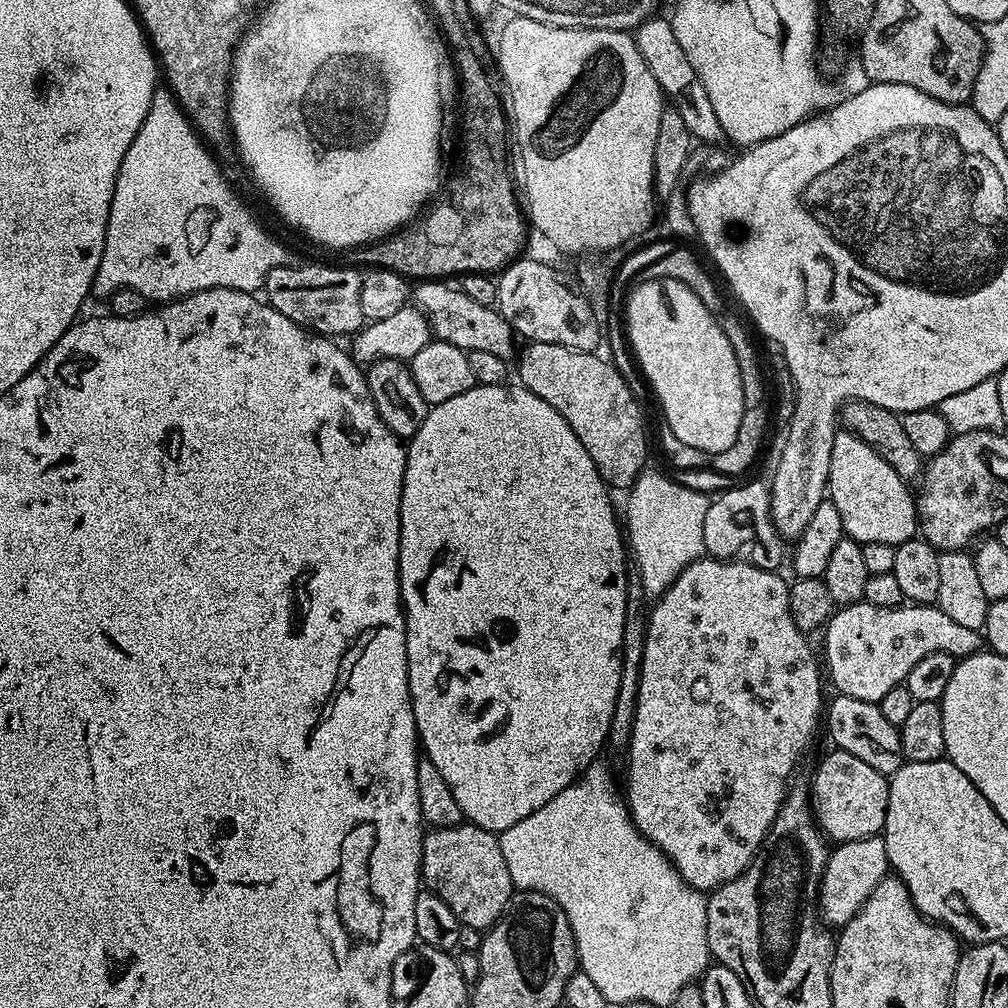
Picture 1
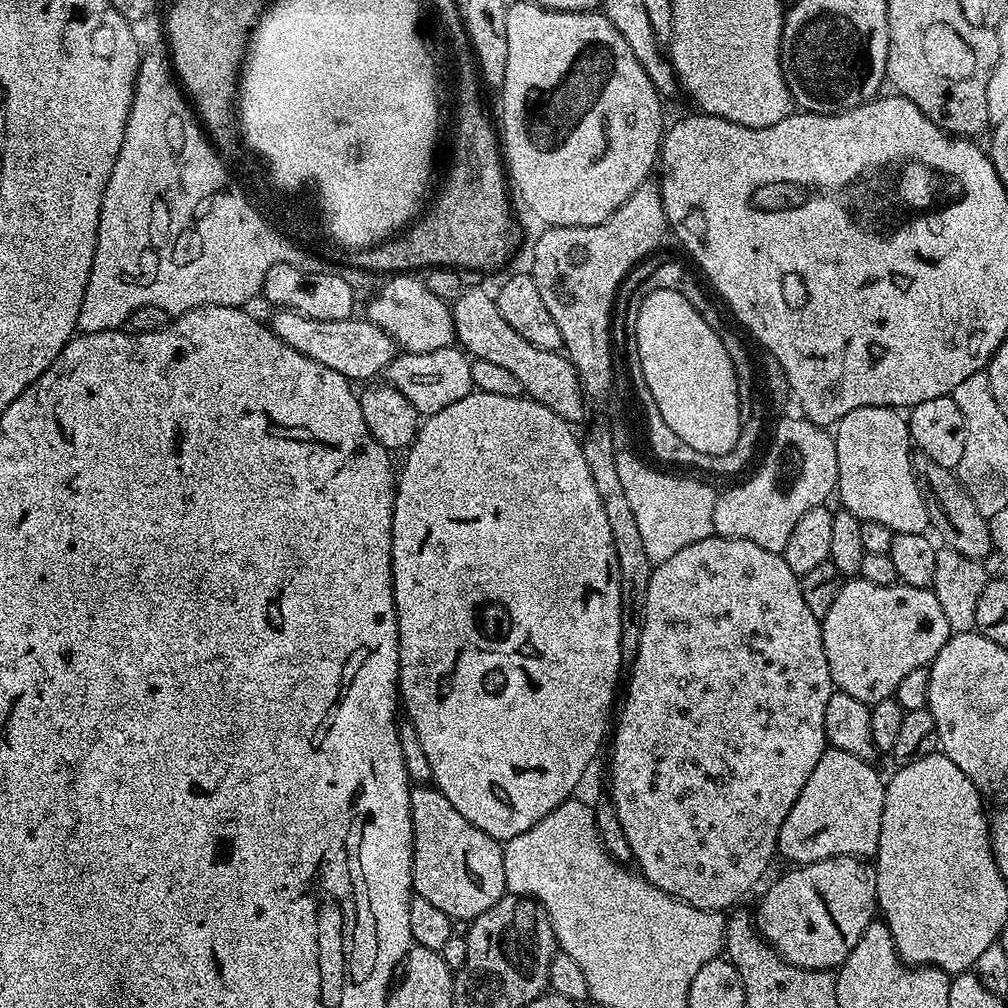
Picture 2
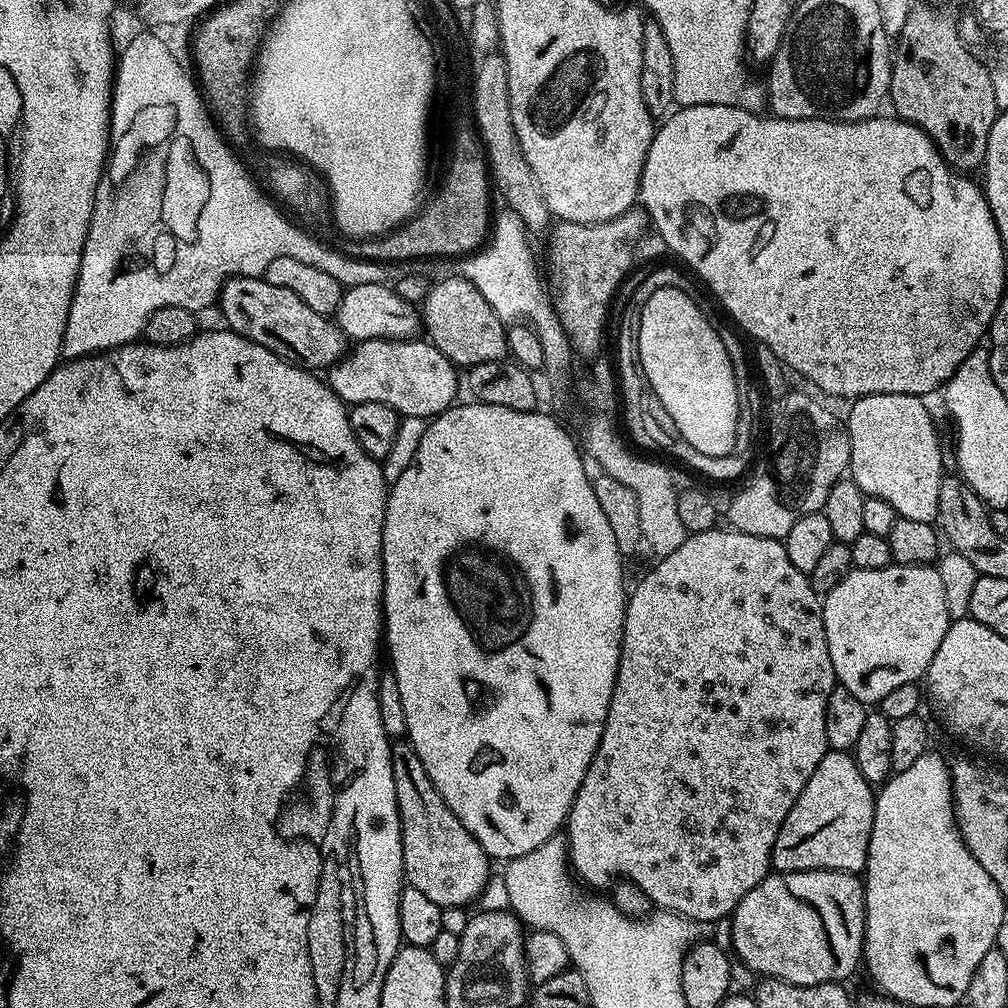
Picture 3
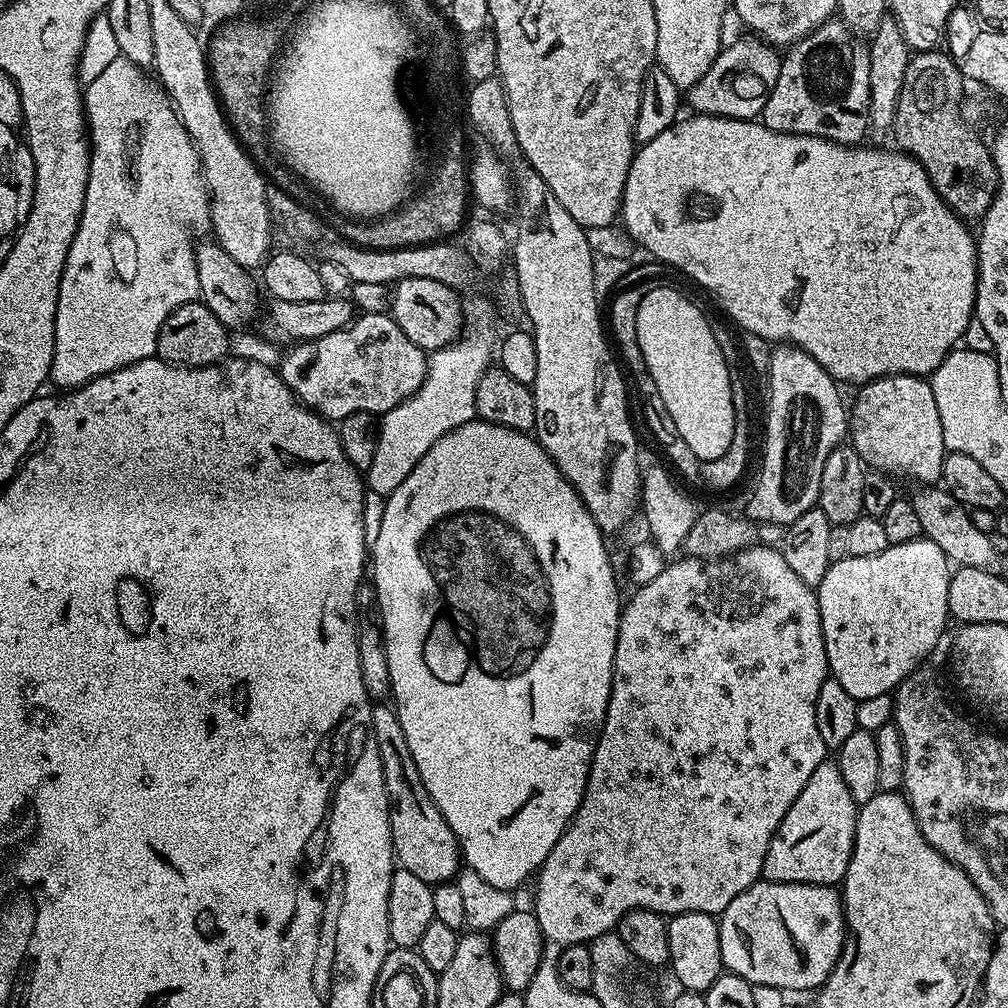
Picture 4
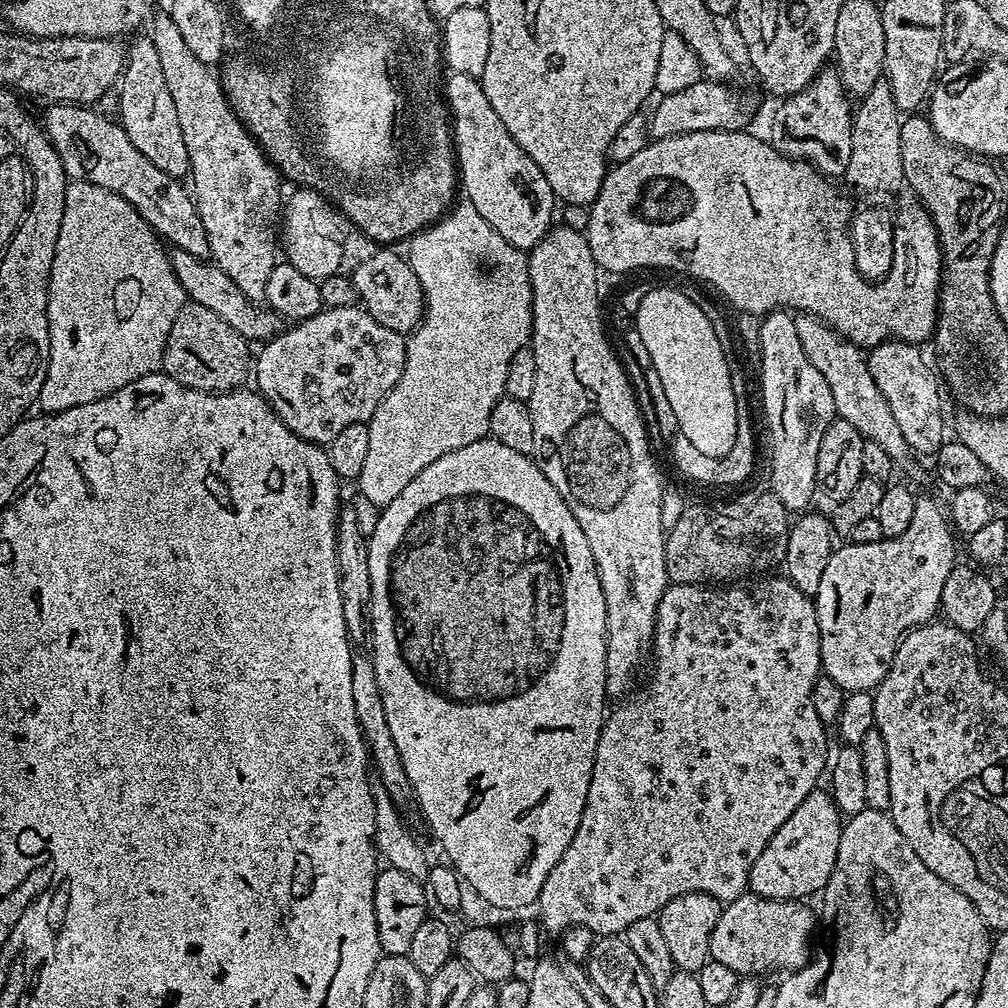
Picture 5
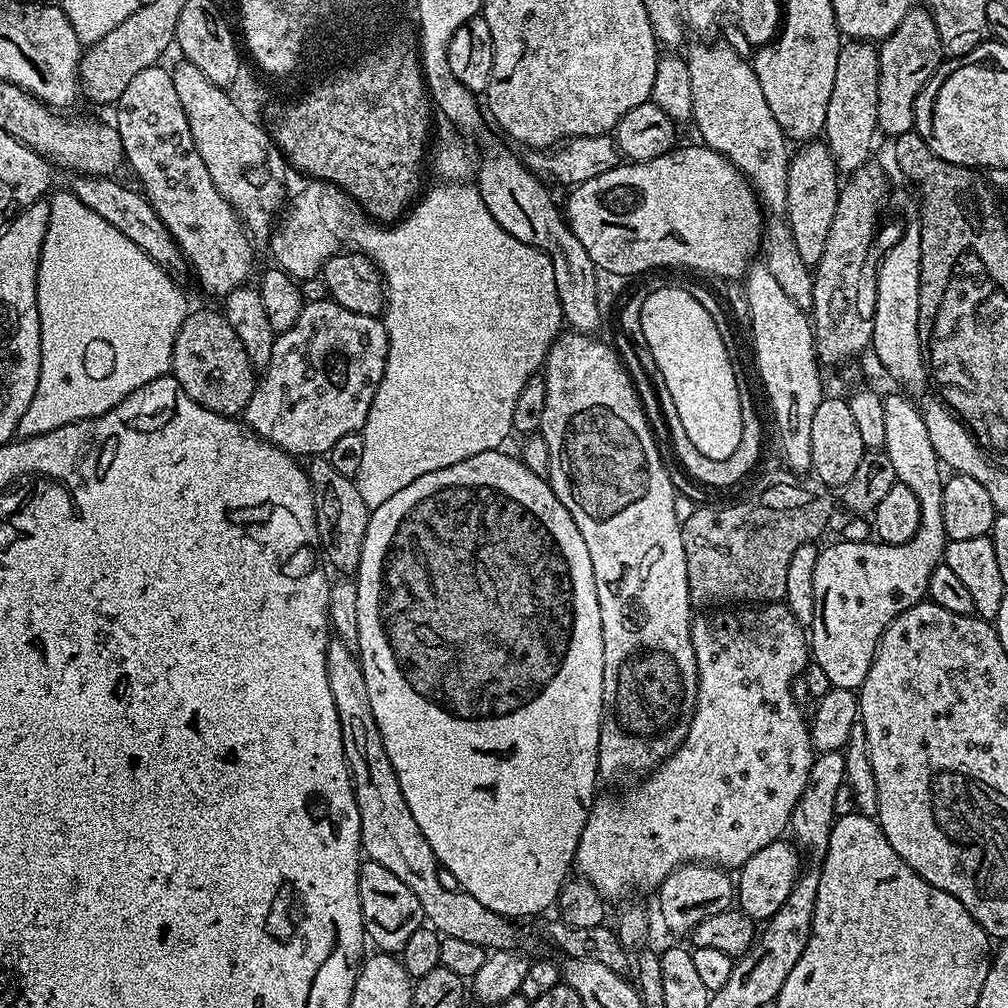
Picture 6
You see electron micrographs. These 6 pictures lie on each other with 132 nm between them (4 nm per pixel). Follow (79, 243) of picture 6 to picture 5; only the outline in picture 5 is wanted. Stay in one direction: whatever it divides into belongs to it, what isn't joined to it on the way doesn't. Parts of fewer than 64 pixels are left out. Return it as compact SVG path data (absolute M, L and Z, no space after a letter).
M72 178L66 190L66 210L62 214L62 230L58 230L58 246L54 246L54 266L50 266L50 286L48 287L48 329L50 330L50 358L46 382L42 382L42 390L38 401L45 413L70 410L74 406L86 406L86 402L94 402L103 396L114 394L122 386L134 382L151 372L161 371L164 362L164 347L170 334L170 326L174 326L174 318L178 318L178 310L186 303L186 297L178 278L172 269L169 253L164 252L165 245L155 228L148 225L140 217L138 210L126 198L106 190L102 186L92 184L89 180Z

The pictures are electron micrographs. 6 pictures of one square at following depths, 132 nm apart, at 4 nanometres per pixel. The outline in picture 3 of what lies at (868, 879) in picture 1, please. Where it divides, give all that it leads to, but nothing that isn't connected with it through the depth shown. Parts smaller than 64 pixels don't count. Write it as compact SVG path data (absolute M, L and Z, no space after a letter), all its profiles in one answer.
M806 870L805 872L778 872L773 871L771 874L765 876L762 882L758 882L758 886L754 886L754 890L750 890L750 894L746 894L746 898L742 898L742 902L738 902L735 912L730 917L732 923L732 948L731 951L736 951L735 959L745 964L752 972L761 972L759 975L764 978L771 978L773 980L785 980L787 984L801 984L802 986L814 986L815 984L830 984L833 982L847 981L847 976L851 974L862 960L862 953L864 951L864 885L861 877L855 872L835 872L834 870Z

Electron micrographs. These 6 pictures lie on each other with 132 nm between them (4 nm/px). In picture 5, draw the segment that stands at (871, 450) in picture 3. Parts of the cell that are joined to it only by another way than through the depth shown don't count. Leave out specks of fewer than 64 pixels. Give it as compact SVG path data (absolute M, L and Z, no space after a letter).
M890 339L877 344L867 353L867 358L870 374L874 374L874 382L878 382L878 390L882 390L882 394L886 394L886 402L890 402L890 410L902 430L902 438L906 438L913 453L934 454L946 440L944 408L940 405L942 384L933 365L931 368L924 361L920 351L917 345L907 344L904 340Z

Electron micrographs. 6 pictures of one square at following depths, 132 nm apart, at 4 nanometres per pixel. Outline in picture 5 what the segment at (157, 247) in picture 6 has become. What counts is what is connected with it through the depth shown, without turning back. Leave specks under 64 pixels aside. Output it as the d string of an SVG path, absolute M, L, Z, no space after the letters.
M175 247L171 249L170 259L185 297L191 303L206 306L206 310L214 310L214 314L218 314L222 322L230 322L230 326L234 326L234 330L238 330L238 334L242 334L250 342L267 342L280 335L282 317L279 313L248 298L242 290L238 290L238 286L234 286L234 282L230 282L230 274L223 272L217 264Z

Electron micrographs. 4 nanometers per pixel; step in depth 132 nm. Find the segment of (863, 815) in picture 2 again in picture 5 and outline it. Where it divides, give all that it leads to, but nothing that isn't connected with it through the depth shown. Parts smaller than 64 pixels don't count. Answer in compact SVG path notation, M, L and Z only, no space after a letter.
M817 790L802 798L802 806L778 826L766 850L758 854L758 862L750 866L748 887L751 895L803 901L808 898L804 896L823 893L838 858L838 842L843 829L842 814L832 801L831 791Z

